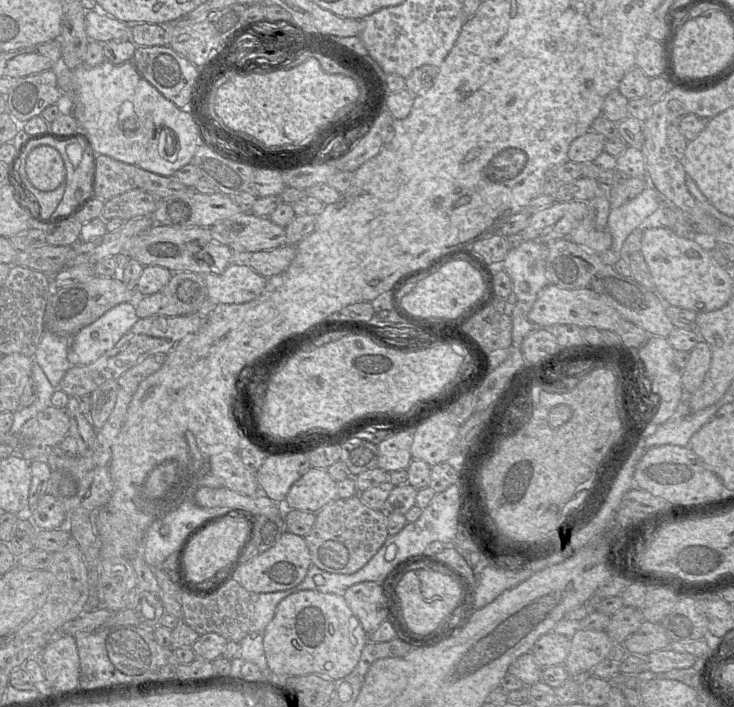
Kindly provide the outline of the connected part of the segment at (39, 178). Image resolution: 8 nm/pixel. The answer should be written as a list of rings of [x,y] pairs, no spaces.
[[[38,146],[26,158],[22,153],[19,165],[24,166],[25,177],[40,191],[53,191],[66,180],[61,153],[51,146]]]

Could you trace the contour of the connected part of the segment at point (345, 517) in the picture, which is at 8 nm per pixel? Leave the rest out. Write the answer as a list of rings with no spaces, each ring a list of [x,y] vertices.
[[[359,495],[338,498],[315,513],[315,523],[305,536],[312,563],[329,573],[353,574],[378,551],[388,537],[386,513],[369,508]]]

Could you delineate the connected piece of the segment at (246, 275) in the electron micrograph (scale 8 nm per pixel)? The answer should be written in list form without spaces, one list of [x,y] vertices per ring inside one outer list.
[[[234,263],[221,275],[203,275],[207,298],[216,305],[248,303],[264,291],[267,279],[245,263]]]

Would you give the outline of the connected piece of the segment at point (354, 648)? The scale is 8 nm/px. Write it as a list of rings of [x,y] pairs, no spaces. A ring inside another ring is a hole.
[[[302,590],[287,596],[277,605],[274,617],[266,626],[264,632],[263,647],[268,667],[276,678],[288,678],[300,675],[318,674],[324,675],[325,678],[330,678],[331,680],[335,681],[346,677],[354,670],[359,662],[362,650],[367,642],[368,634],[364,631],[359,620],[350,610],[343,597],[343,594],[321,593],[315,590]]]

